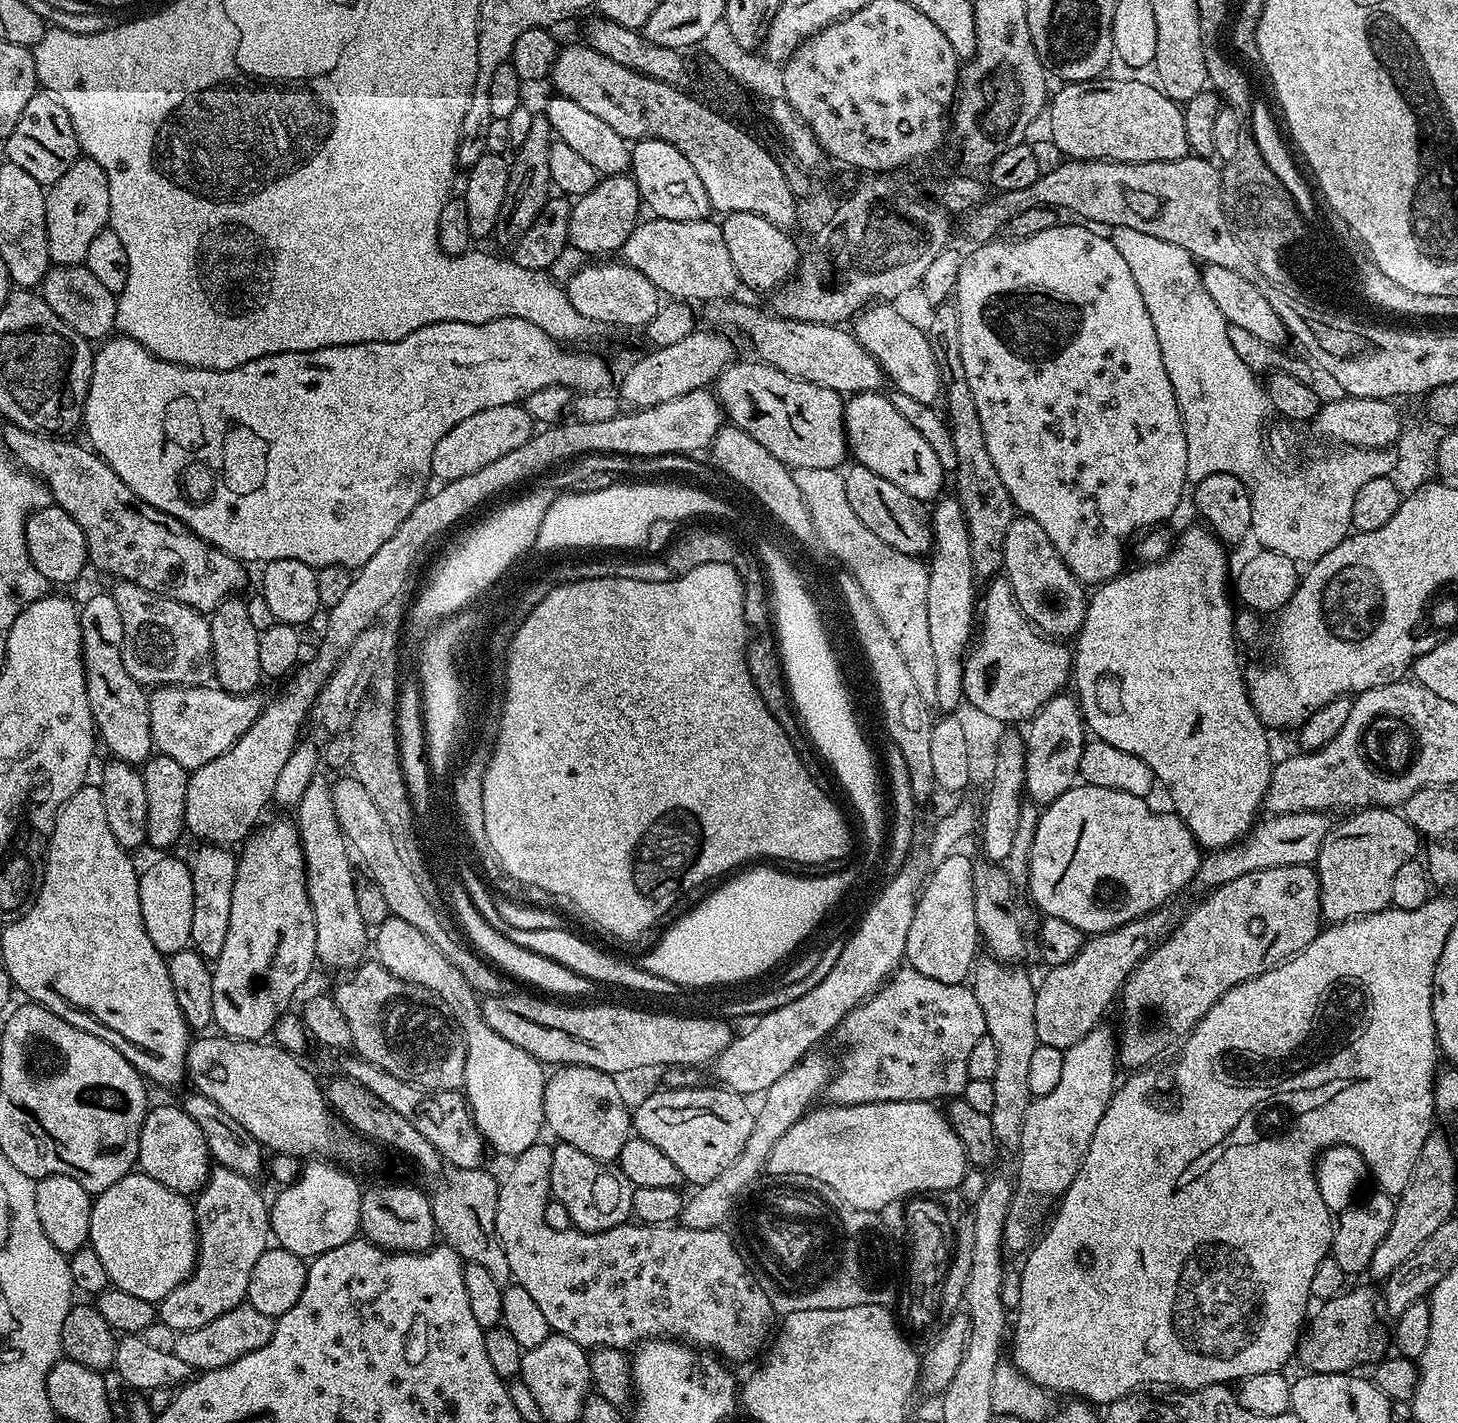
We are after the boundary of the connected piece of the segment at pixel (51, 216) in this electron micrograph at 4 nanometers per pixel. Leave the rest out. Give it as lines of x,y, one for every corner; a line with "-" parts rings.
78,158
58,182
54,182
47,189
45,198
45,228
48,239
49,258
53,265
83,265
86,250
90,250
90,242
103,230
109,227
108,215
110,214
110,186
106,174
98,162
87,158

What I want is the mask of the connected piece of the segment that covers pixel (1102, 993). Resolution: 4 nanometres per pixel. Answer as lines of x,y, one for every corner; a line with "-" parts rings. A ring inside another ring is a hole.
1157,910
1126,926
1093,935
1085,939
1079,954
1070,962
1048,970
1041,984
1039,981
1035,996
1035,1032
1039,1043
1065,1050
1099,1025
1099,1019
1111,1002
1113,1005
1129,974
1152,951
1154,942
1165,935
1169,927
1166,913

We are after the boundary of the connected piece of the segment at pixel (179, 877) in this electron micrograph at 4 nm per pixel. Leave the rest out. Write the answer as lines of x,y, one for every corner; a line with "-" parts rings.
164,854
161,860
156,860
148,869
139,873
140,885
138,898
142,906
142,922
146,926
146,934
150,934
150,942
165,957
171,957
175,952
189,947
190,921
194,914
194,886
192,885
192,870
174,857

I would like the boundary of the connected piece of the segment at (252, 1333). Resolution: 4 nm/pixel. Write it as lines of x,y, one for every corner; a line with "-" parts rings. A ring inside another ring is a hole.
247,1302
234,1306
234,1310
226,1310
214,1322
206,1322
206,1326
198,1326
198,1330
181,1332
174,1342
172,1353
186,1362
192,1370
209,1372
222,1366
230,1366
238,1358
266,1346
276,1329
273,1317
262,1314
262,1310
254,1310

